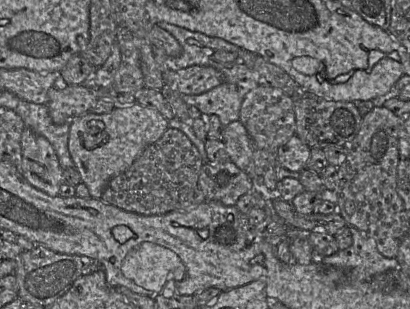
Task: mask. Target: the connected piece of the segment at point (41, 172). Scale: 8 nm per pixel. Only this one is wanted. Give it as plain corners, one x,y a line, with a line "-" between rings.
25,127
21,136
22,164
20,172
35,188
49,196
58,196
60,186
65,182
64,169
61,167
57,154
50,142
43,136

